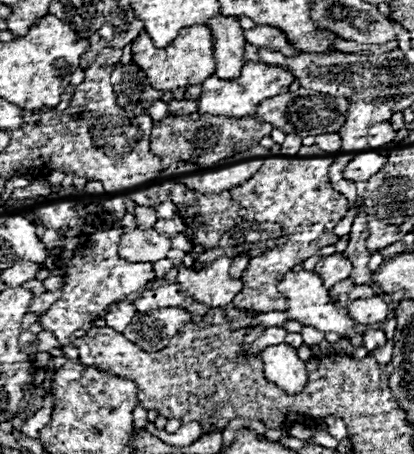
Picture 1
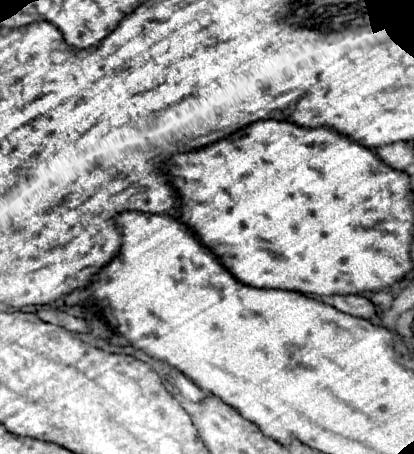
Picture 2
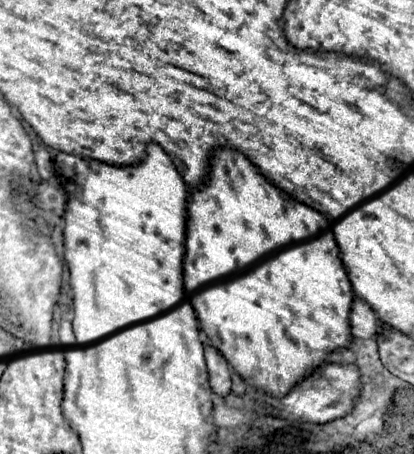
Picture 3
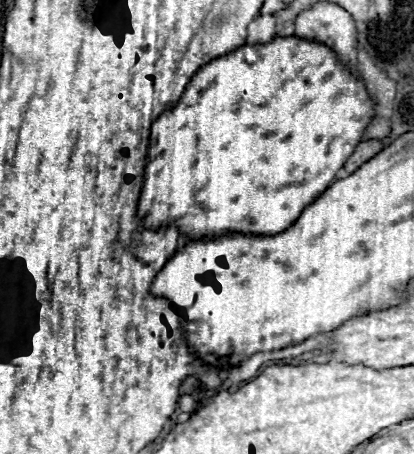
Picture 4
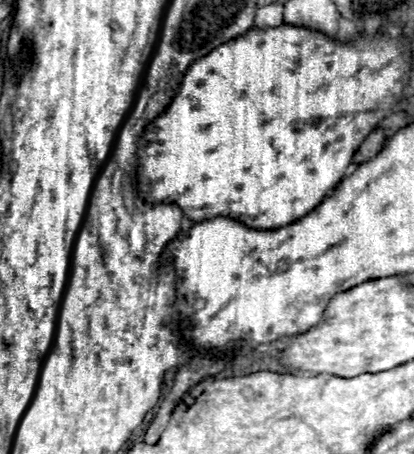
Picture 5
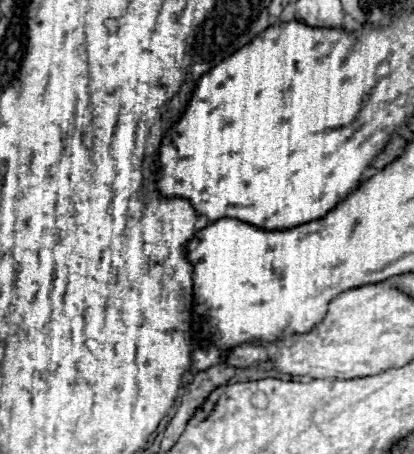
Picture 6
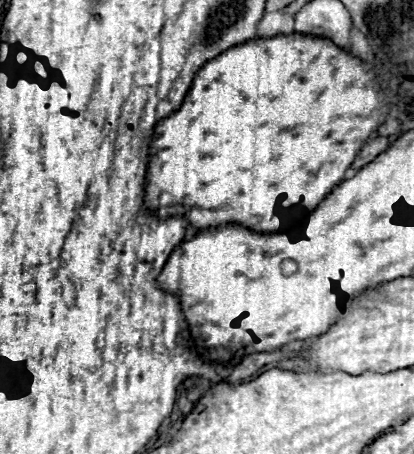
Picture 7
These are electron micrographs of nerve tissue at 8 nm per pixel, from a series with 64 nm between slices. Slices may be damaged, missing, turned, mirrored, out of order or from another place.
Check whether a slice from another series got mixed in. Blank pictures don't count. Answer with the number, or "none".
1

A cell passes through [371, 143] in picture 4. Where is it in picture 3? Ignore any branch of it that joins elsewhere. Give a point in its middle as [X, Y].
[218, 372]

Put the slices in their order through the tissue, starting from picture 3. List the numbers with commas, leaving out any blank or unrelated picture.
3, 2, 4, 7, 5, 6

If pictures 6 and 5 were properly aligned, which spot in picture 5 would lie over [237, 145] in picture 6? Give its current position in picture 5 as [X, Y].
[231, 143]

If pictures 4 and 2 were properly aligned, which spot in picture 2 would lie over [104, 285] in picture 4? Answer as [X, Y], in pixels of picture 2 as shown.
[105, 173]

